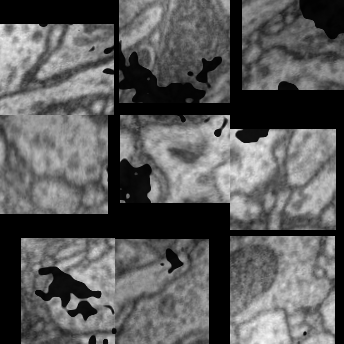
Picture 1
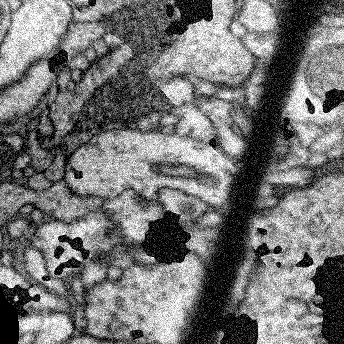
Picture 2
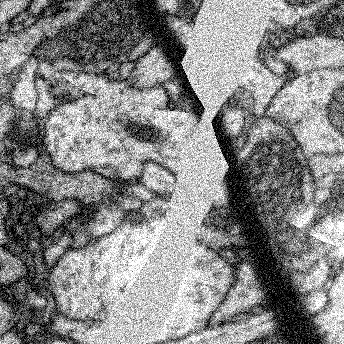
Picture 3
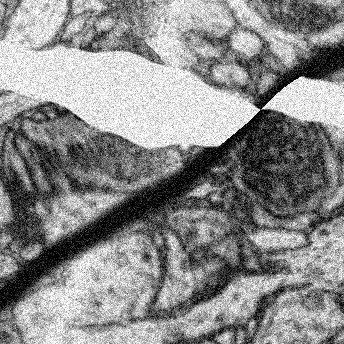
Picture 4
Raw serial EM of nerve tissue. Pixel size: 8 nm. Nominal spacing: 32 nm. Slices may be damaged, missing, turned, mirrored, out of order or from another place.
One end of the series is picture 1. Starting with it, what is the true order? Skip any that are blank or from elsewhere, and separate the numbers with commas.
1, 4, 3, 2

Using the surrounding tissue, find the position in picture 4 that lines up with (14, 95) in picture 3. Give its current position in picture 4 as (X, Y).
(5, 165)

